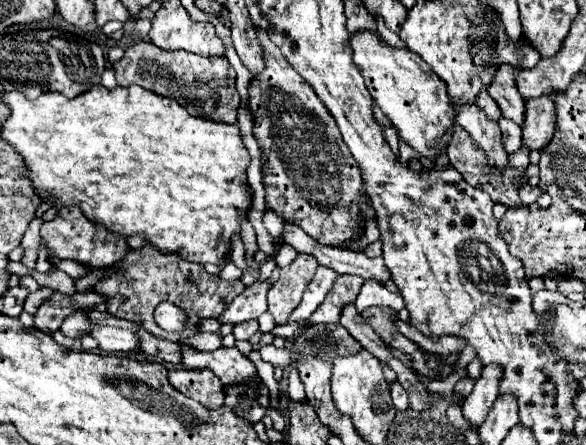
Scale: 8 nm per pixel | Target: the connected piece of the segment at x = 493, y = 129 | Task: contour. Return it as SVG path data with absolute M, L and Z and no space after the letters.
M464 104L462 112L458 112L456 122L470 134L472 142L486 152L486 160L494 168L508 166L508 152L500 140L500 126L486 118L486 114L476 104Z

